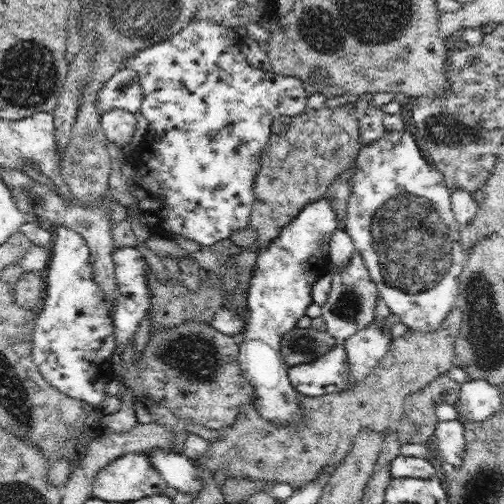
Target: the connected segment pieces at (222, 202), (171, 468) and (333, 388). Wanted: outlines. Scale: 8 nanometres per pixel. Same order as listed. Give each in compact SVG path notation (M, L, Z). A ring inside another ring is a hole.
M192 16L178 34L175 34L163 43L157 44L152 50L139 50L133 57L127 60L125 68L133 70L141 82L143 100L140 110L144 118L149 122L146 135L138 146L138 153L134 155L129 154L127 158L136 170L136 176L131 181L127 179L127 183L131 193L137 198L137 205L133 209L127 208L127 213L131 212L131 214L139 217L139 220L148 228L152 237L161 236L170 239L184 237L192 239L192 241L197 242L204 248L216 244L219 240L230 239L231 234L235 233L235 230L248 227L250 213L252 212L252 202L255 200L254 178L256 178L256 173L260 166L260 155L262 150L267 147L269 136L271 135L270 126L272 126L272 121L282 114L290 117L296 116L304 112L306 108L309 97L302 87L303 80L294 76L276 74L272 70L263 71L254 68L247 61L242 51L243 40L244 38L231 34L229 29L221 24L211 22L207 18L199 20L199 18Z
M166 449L148 450L152 466L160 473L167 486L176 488L177 492L190 493L193 498L202 490L202 479L198 468L182 452Z
M337 344L313 362L289 368L292 386L306 396L344 393L350 386L349 361L344 346Z

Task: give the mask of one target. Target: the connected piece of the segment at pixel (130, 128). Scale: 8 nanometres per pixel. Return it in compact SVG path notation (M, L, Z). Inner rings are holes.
M112 108L101 114L101 125L107 140L121 149L132 142L136 130L136 118L129 110Z

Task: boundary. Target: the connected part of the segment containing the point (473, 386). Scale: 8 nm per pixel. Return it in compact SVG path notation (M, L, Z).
M468 380L461 384L458 400L453 404L461 423L482 422L502 408L499 385L484 380Z

